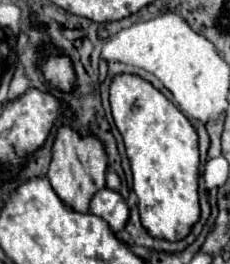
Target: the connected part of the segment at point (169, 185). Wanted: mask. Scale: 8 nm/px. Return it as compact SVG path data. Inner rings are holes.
M115 75L109 85L109 103L115 125L125 141L133 171L133 191L139 197L139 213L145 229L149 231L149 235L167 241L183 239L199 219L199 137L195 127L163 93L159 93L149 81L141 79L139 75Z

